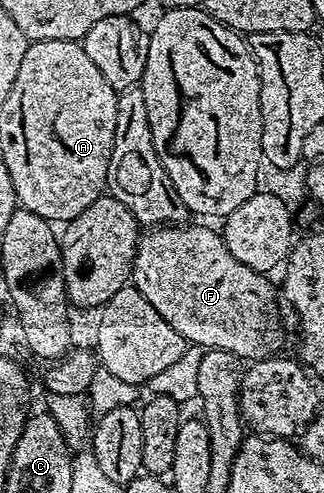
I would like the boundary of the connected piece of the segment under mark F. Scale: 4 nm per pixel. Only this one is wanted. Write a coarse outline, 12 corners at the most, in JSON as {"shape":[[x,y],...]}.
{"shape":[[148,228],[130,284],[192,346],[283,345],[276,286],[216,230]]}

